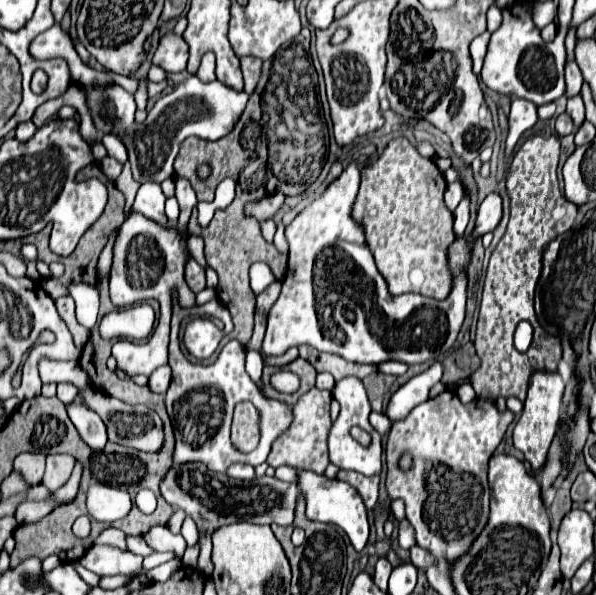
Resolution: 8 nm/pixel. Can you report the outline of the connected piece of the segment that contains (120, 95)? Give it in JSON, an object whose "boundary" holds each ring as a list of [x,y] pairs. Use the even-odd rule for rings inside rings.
{"boundary":[[[190,76],[188,80],[178,84],[174,92],[156,100],[146,120],[142,124],[136,124],[134,96],[126,92],[122,86],[114,84],[110,88],[86,88],[86,92],[96,128],[102,134],[118,132],[124,138],[124,144],[130,154],[134,180],[140,184],[144,182],[162,184],[164,180],[174,176],[174,160],[178,156],[178,148],[182,140],[186,140],[188,136],[202,136],[204,140],[220,140],[228,136],[228,132],[232,132],[236,120],[242,116],[248,102],[246,92],[236,92],[234,88],[222,84],[220,80],[200,82],[196,76]]]}

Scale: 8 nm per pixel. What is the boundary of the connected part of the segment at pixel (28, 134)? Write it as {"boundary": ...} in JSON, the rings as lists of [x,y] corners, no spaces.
{"boundary":[[[28,120],[28,122],[22,122],[22,124],[18,124],[18,128],[16,128],[16,140],[20,140],[20,142],[24,142],[24,140],[30,140],[34,134],[36,134],[36,124],[32,122],[32,120]]]}

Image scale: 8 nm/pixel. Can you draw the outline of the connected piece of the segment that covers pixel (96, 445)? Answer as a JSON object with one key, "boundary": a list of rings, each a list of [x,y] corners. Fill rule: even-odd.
{"boundary":[[[68,404],[68,416],[72,420],[72,424],[76,426],[76,430],[80,432],[80,438],[96,452],[100,452],[106,442],[106,426],[100,420],[100,416],[96,416],[96,412],[92,412],[90,408],[82,406],[82,404]]]}

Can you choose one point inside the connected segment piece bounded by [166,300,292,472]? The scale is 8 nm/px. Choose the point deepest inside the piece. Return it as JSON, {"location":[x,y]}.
{"location":[201,399]}

